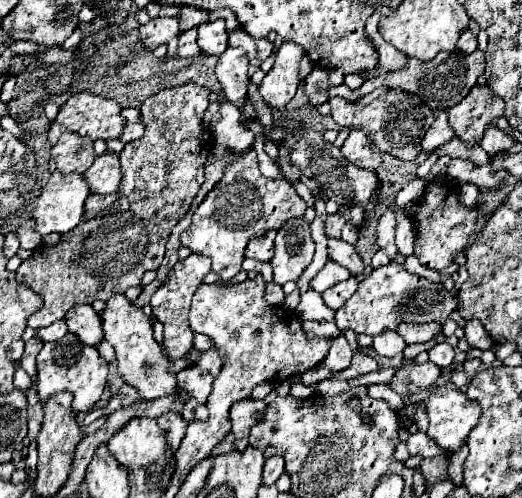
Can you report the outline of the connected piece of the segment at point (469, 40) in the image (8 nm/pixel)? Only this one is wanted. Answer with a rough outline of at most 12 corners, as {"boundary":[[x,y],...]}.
{"boundary":[[462,31],[456,49],[470,54],[478,45],[476,37]]}

